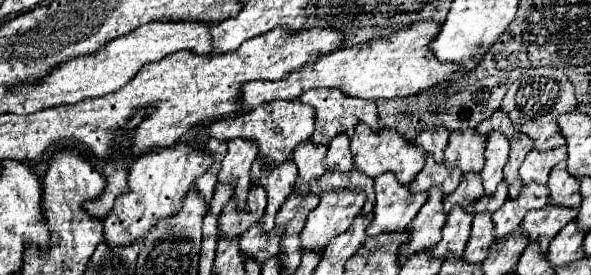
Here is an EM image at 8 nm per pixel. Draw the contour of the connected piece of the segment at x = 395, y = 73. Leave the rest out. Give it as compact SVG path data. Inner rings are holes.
M418 21L412 27L394 33L390 39L378 39L372 43L362 43L356 47L326 53L318 57L312 65L306 65L304 69L290 73L286 79L244 83L238 99L240 107L250 111L262 103L276 101L276 99L294 101L294 99L300 99L304 91L314 87L342 89L342 93L350 97L362 97L368 101L416 95L418 91L424 91L428 87L438 85L440 81L450 79L452 71L456 69L456 65L436 61L434 53L430 53L428 49L428 41L432 41L432 37L436 37L438 31L440 31L440 25L436 25L434 21Z

